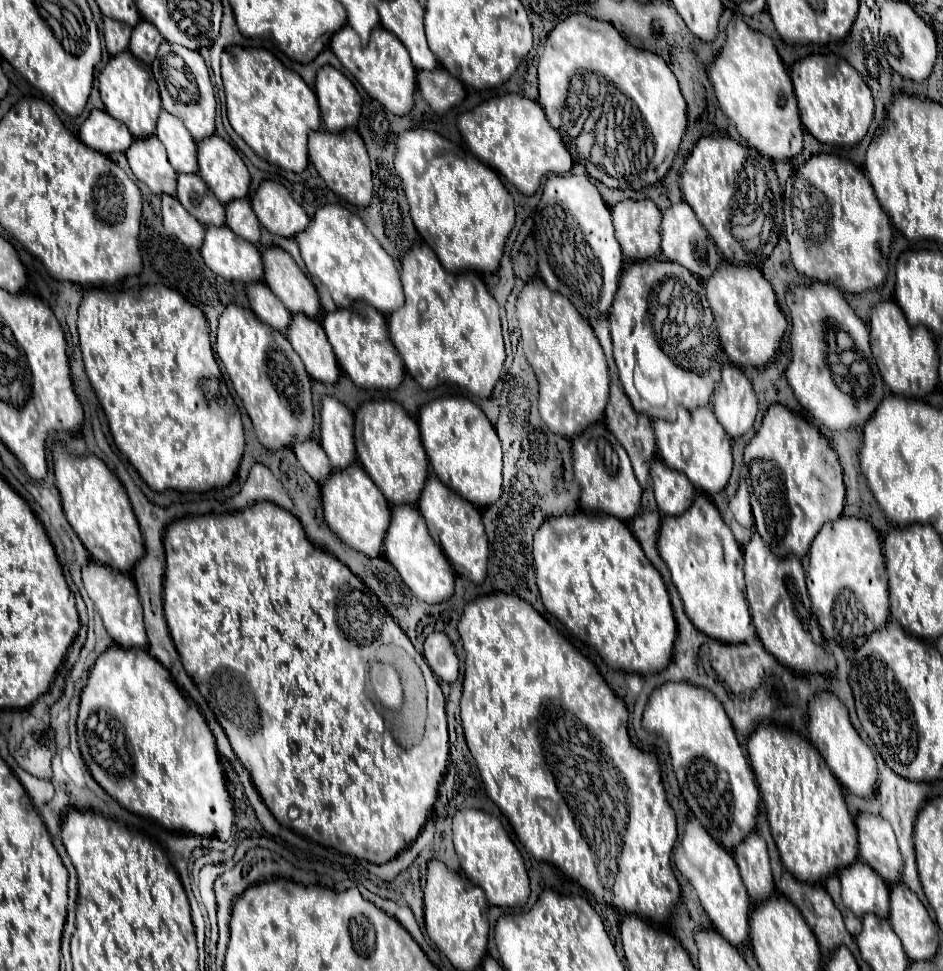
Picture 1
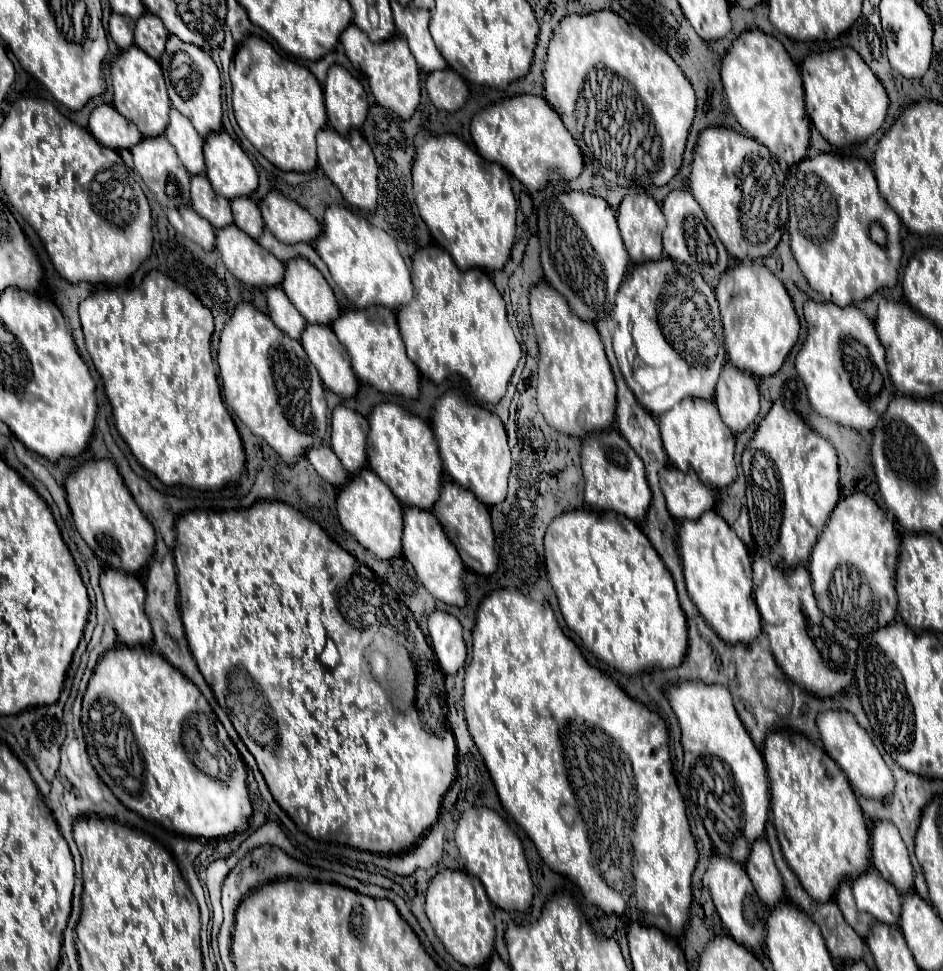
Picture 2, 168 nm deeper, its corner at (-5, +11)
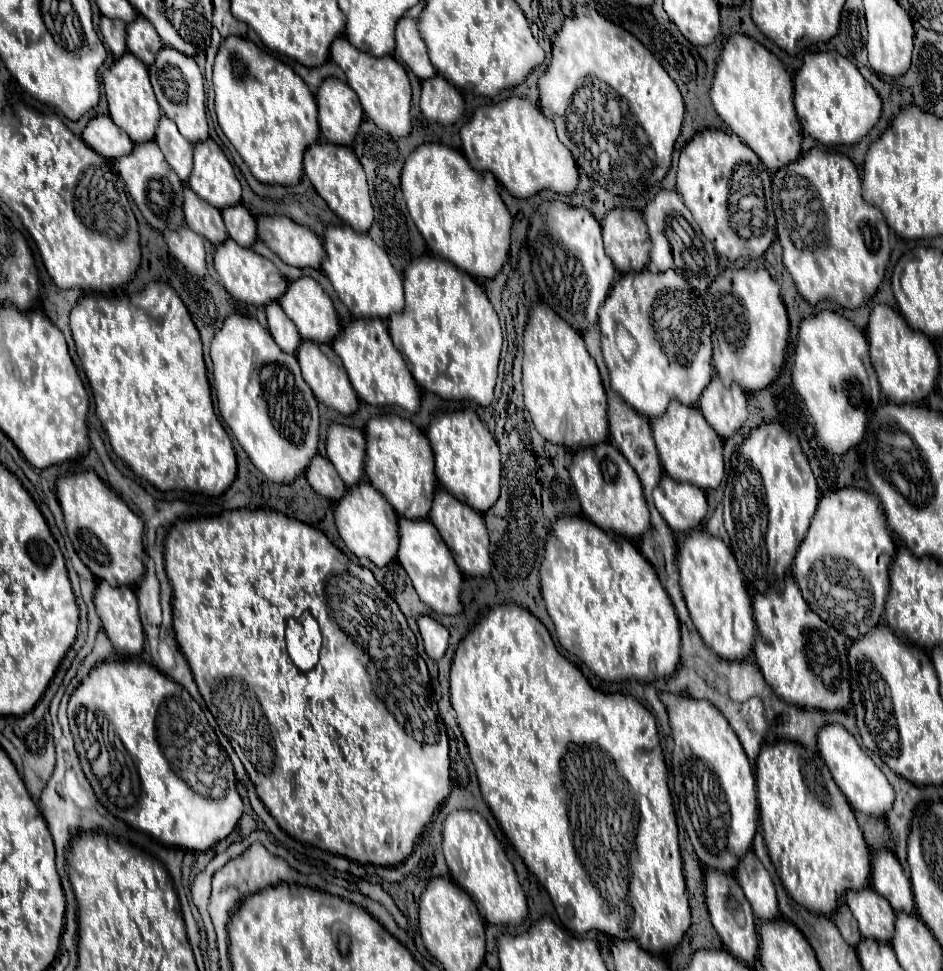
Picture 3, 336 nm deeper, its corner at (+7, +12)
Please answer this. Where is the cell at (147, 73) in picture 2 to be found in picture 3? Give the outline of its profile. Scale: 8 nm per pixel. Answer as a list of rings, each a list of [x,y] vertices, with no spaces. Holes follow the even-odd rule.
[[[126,52],[102,74],[102,84],[106,90],[110,118],[114,120],[114,124],[120,126],[132,138],[134,144],[152,140],[158,118],[160,118],[160,106],[156,102],[156,96],[154,96],[154,90],[150,84],[147,66],[144,66],[140,60],[136,60],[136,56]]]

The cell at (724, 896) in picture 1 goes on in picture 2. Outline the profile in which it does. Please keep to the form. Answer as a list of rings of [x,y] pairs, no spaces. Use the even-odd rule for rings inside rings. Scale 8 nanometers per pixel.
[[[712,855],[708,871],[704,873],[704,885],[710,889],[712,901],[716,905],[716,911],[728,929],[730,937],[744,945],[746,949],[756,949],[764,941],[764,927],[768,919],[768,911],[762,905],[762,901],[756,897],[756,891],[752,889],[752,881],[748,881],[748,875],[744,873],[742,865],[736,865],[736,861],[728,861],[726,857]]]

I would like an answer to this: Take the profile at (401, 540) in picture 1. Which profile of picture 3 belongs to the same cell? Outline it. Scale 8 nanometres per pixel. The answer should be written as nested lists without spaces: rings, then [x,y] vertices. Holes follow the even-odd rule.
[[[400,518],[398,536],[400,536],[398,562],[410,576],[420,600],[438,614],[460,614],[460,610],[462,610],[460,608],[462,574],[456,568],[456,562],[452,560],[448,546],[444,544],[444,540],[440,540],[436,526],[428,518],[424,518],[424,520]]]

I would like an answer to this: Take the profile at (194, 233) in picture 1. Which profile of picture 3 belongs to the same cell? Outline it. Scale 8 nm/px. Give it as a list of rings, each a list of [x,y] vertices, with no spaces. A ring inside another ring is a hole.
[[[182,224],[176,230],[164,232],[164,238],[170,246],[170,254],[190,272],[196,276],[206,274],[206,262],[204,262],[204,238],[196,236],[186,224]]]

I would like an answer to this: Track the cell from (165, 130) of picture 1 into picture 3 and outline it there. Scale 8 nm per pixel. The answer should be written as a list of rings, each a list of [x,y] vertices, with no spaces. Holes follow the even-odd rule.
[[[166,116],[160,118],[158,130],[154,136],[156,144],[160,146],[162,154],[166,156],[166,162],[172,166],[172,170],[178,174],[182,182],[188,180],[192,172],[192,142],[188,142],[176,128],[174,120],[168,120]]]

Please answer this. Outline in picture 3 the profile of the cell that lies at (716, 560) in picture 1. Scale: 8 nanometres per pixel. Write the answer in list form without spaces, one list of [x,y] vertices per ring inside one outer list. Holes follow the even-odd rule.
[[[694,528],[680,544],[676,562],[684,600],[704,644],[720,658],[744,660],[752,652],[752,644],[758,632],[752,618],[752,604],[746,590],[746,581],[736,564],[736,558],[732,556],[732,550],[724,544],[722,538]]]

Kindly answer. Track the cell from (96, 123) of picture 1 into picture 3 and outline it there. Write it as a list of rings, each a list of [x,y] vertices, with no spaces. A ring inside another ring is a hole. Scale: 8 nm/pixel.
[[[106,114],[90,118],[82,132],[82,138],[92,150],[102,154],[104,158],[120,158],[134,148],[132,140],[128,140],[128,134],[120,132],[120,128],[116,128],[116,124],[112,124],[110,116]]]

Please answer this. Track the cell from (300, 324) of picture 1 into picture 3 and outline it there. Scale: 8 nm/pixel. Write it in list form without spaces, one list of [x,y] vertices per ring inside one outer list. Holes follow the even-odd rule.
[[[302,340],[300,348],[296,352],[296,358],[300,362],[304,380],[308,382],[308,386],[312,388],[314,396],[320,402],[324,402],[326,406],[338,410],[340,414],[352,414],[352,412],[356,412],[356,408],[358,408],[358,396],[356,396],[356,392],[354,392],[354,388],[352,388],[352,384],[348,380],[348,374],[344,372],[344,366],[340,364],[338,356],[332,352],[330,344],[326,348],[326,344],[320,346],[320,344],[312,342],[312,340]]]

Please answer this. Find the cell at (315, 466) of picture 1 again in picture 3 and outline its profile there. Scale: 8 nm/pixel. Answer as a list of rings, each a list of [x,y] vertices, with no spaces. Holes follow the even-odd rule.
[[[314,456],[304,474],[308,484],[328,500],[340,500],[346,492],[346,486],[340,480],[336,468],[332,468],[332,464],[328,464],[328,458],[324,456]]]

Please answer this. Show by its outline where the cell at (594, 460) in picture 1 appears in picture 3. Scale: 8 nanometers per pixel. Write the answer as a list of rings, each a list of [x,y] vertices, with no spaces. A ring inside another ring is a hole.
[[[610,442],[580,448],[570,466],[570,478],[586,518],[598,528],[614,530],[626,538],[638,538],[648,530],[650,512],[646,508],[642,484],[628,460],[624,460],[624,456]]]

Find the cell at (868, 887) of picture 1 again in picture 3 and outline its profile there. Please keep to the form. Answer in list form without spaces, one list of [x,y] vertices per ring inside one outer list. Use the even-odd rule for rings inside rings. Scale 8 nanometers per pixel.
[[[866,886],[862,890],[848,890],[846,904],[858,920],[860,934],[864,938],[876,938],[880,942],[892,940],[896,912],[884,896]]]

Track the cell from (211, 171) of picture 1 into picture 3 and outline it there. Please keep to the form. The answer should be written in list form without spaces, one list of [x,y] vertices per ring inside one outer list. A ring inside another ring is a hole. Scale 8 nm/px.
[[[212,138],[194,144],[194,168],[188,186],[220,210],[238,204],[242,194],[230,160]]]

